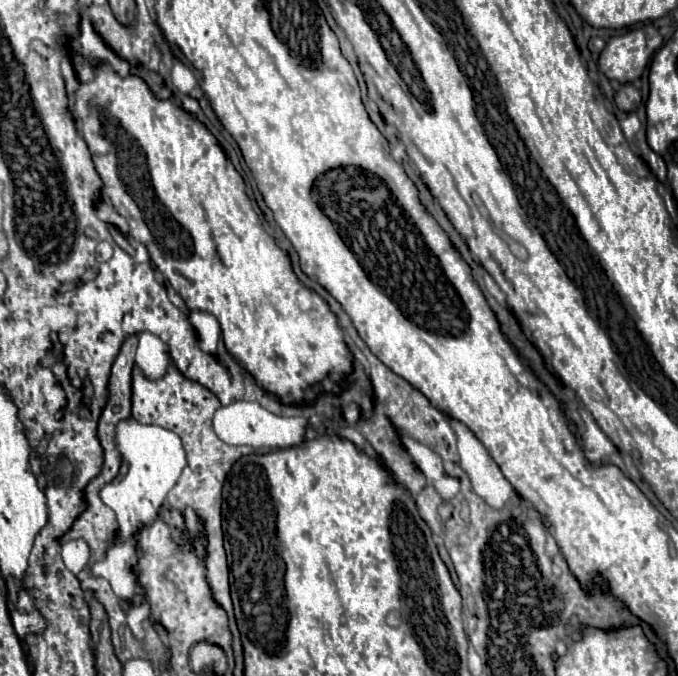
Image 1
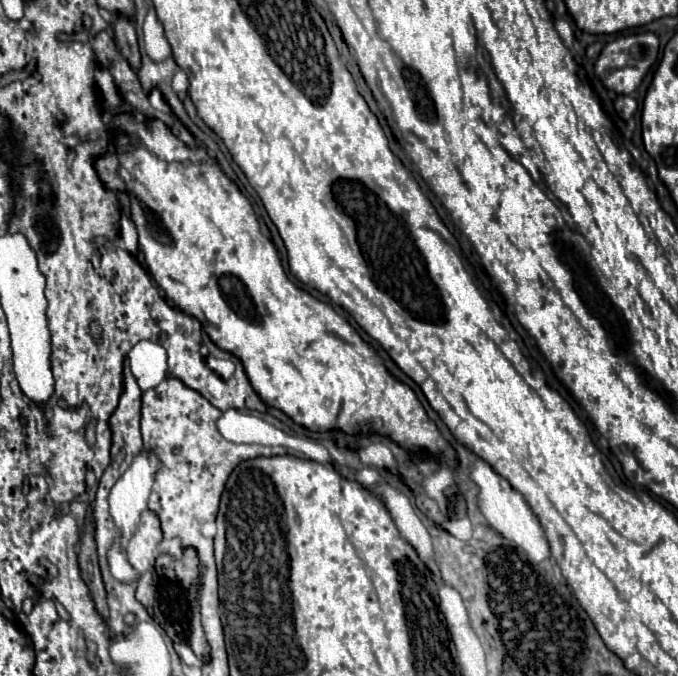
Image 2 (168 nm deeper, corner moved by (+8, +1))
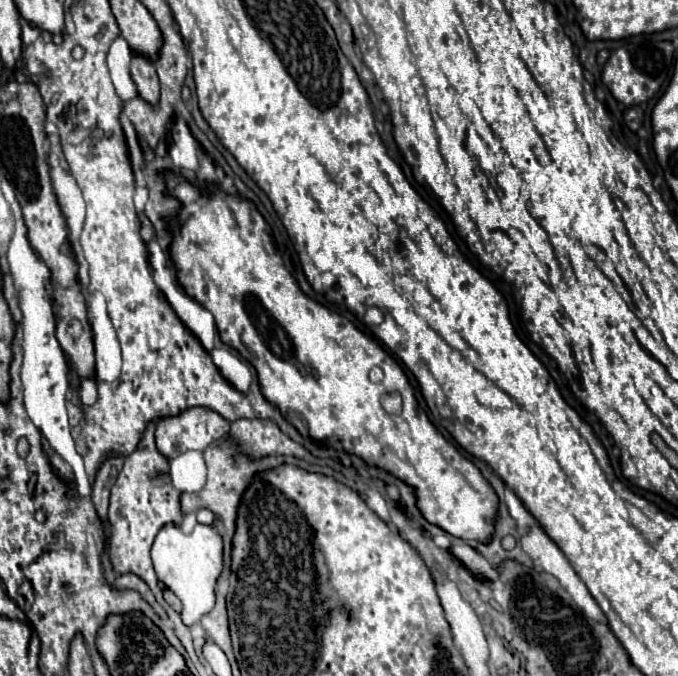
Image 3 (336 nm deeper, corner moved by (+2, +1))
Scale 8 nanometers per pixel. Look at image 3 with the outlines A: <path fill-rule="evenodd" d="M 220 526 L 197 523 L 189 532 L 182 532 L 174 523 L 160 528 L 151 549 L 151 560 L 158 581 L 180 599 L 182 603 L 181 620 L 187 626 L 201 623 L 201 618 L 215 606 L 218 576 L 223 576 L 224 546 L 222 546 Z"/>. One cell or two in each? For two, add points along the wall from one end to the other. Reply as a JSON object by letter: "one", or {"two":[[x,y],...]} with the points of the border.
{"A":"one"}

